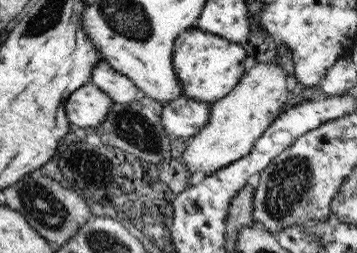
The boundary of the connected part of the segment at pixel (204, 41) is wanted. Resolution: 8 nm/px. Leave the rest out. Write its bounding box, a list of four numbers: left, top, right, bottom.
[173,26,247,103]

